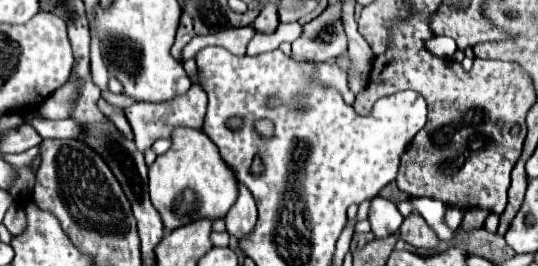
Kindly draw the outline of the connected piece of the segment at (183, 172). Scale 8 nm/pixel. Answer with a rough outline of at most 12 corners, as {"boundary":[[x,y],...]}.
{"boundary":[[177,127],[149,167],[167,231],[225,217],[235,173],[201,129]]}

